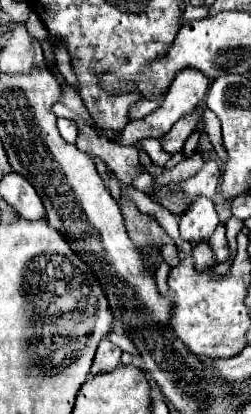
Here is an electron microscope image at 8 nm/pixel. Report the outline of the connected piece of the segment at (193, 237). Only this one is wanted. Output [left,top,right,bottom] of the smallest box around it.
[179,197,217,245]

